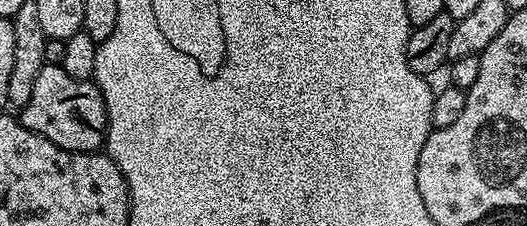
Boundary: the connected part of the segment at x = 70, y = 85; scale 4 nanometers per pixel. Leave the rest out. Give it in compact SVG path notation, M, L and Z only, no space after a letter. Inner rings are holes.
M47 64L35 78L31 98L20 109L21 125L68 152L96 152L105 143L107 110L103 94L92 79L71 78L59 64Z

